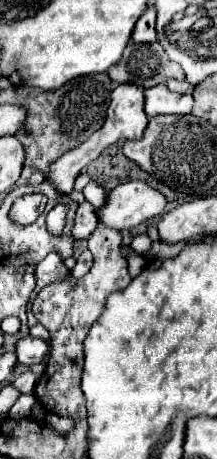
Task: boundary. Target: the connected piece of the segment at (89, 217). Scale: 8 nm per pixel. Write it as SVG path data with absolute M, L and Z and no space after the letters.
M85 201L78 206L75 215L75 225L73 228L73 236L76 240L88 240L93 230L97 227L98 220L95 208Z

